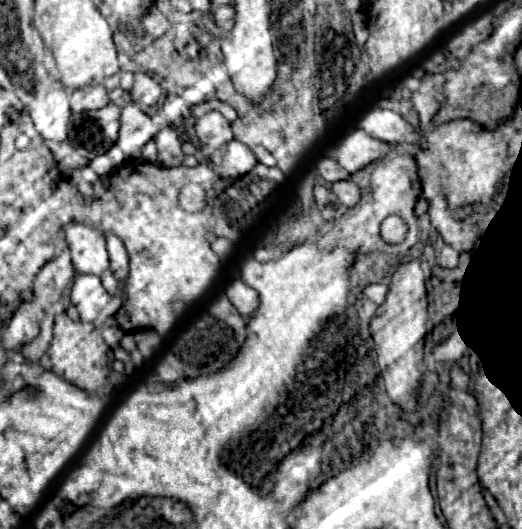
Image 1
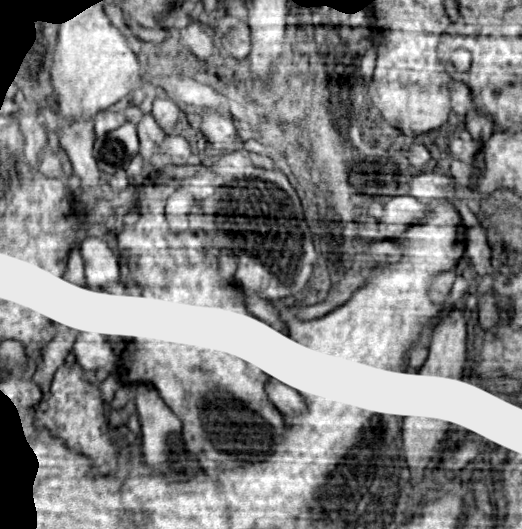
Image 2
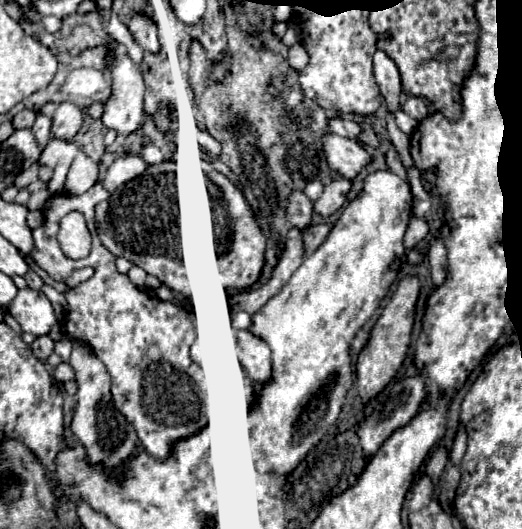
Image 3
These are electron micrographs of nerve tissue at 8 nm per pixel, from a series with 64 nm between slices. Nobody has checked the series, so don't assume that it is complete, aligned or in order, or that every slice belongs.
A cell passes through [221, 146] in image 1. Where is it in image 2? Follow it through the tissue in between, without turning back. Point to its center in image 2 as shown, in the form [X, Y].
[219, 129]

